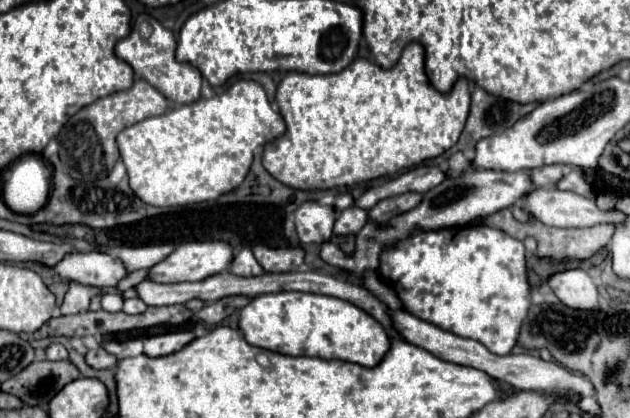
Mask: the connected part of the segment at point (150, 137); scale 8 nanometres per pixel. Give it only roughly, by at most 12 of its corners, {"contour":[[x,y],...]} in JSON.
{"contour":[[239,79],[117,135],[143,203],[237,189],[287,127]]}

